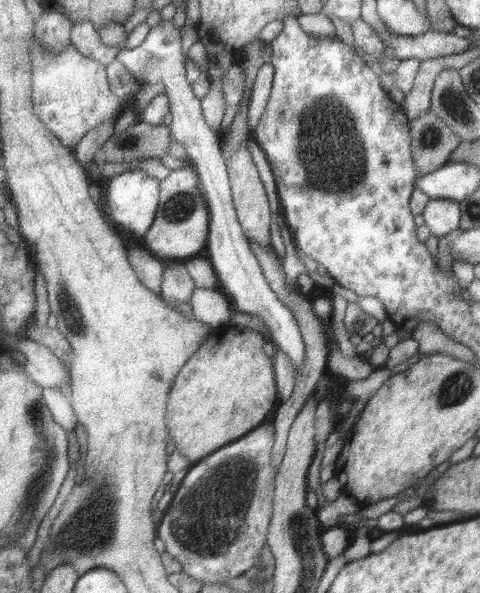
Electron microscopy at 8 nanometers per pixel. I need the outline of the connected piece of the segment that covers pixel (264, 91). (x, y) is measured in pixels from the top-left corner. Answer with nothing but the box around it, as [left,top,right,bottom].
[247,63,275,131]

